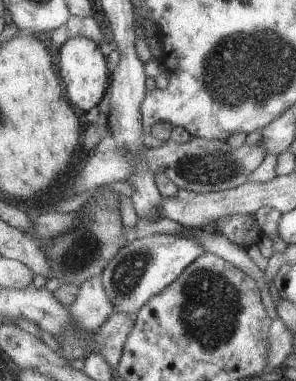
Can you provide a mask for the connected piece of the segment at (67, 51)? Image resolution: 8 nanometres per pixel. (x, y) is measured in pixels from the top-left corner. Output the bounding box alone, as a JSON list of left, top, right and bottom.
[57,36,109,112]

